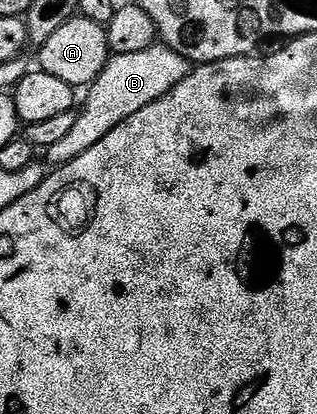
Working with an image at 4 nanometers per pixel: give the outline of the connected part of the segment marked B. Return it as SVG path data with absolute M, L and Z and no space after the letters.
M164 45L148 47L143 49L143 53L113 55L103 73L99 73L96 81L89 84L89 96L82 107L80 104L71 133L67 133L63 141L47 149L47 155L53 162L52 166L62 167L64 163L75 161L75 157L83 157L83 153L87 153L91 145L99 145L99 141L103 141L103 137L107 137L107 133L111 133L115 125L127 121L131 113L147 109L147 105L159 101L159 97L163 97L172 87L179 85L179 81L183 81L183 77L187 77L190 70L191 64L188 59Z

